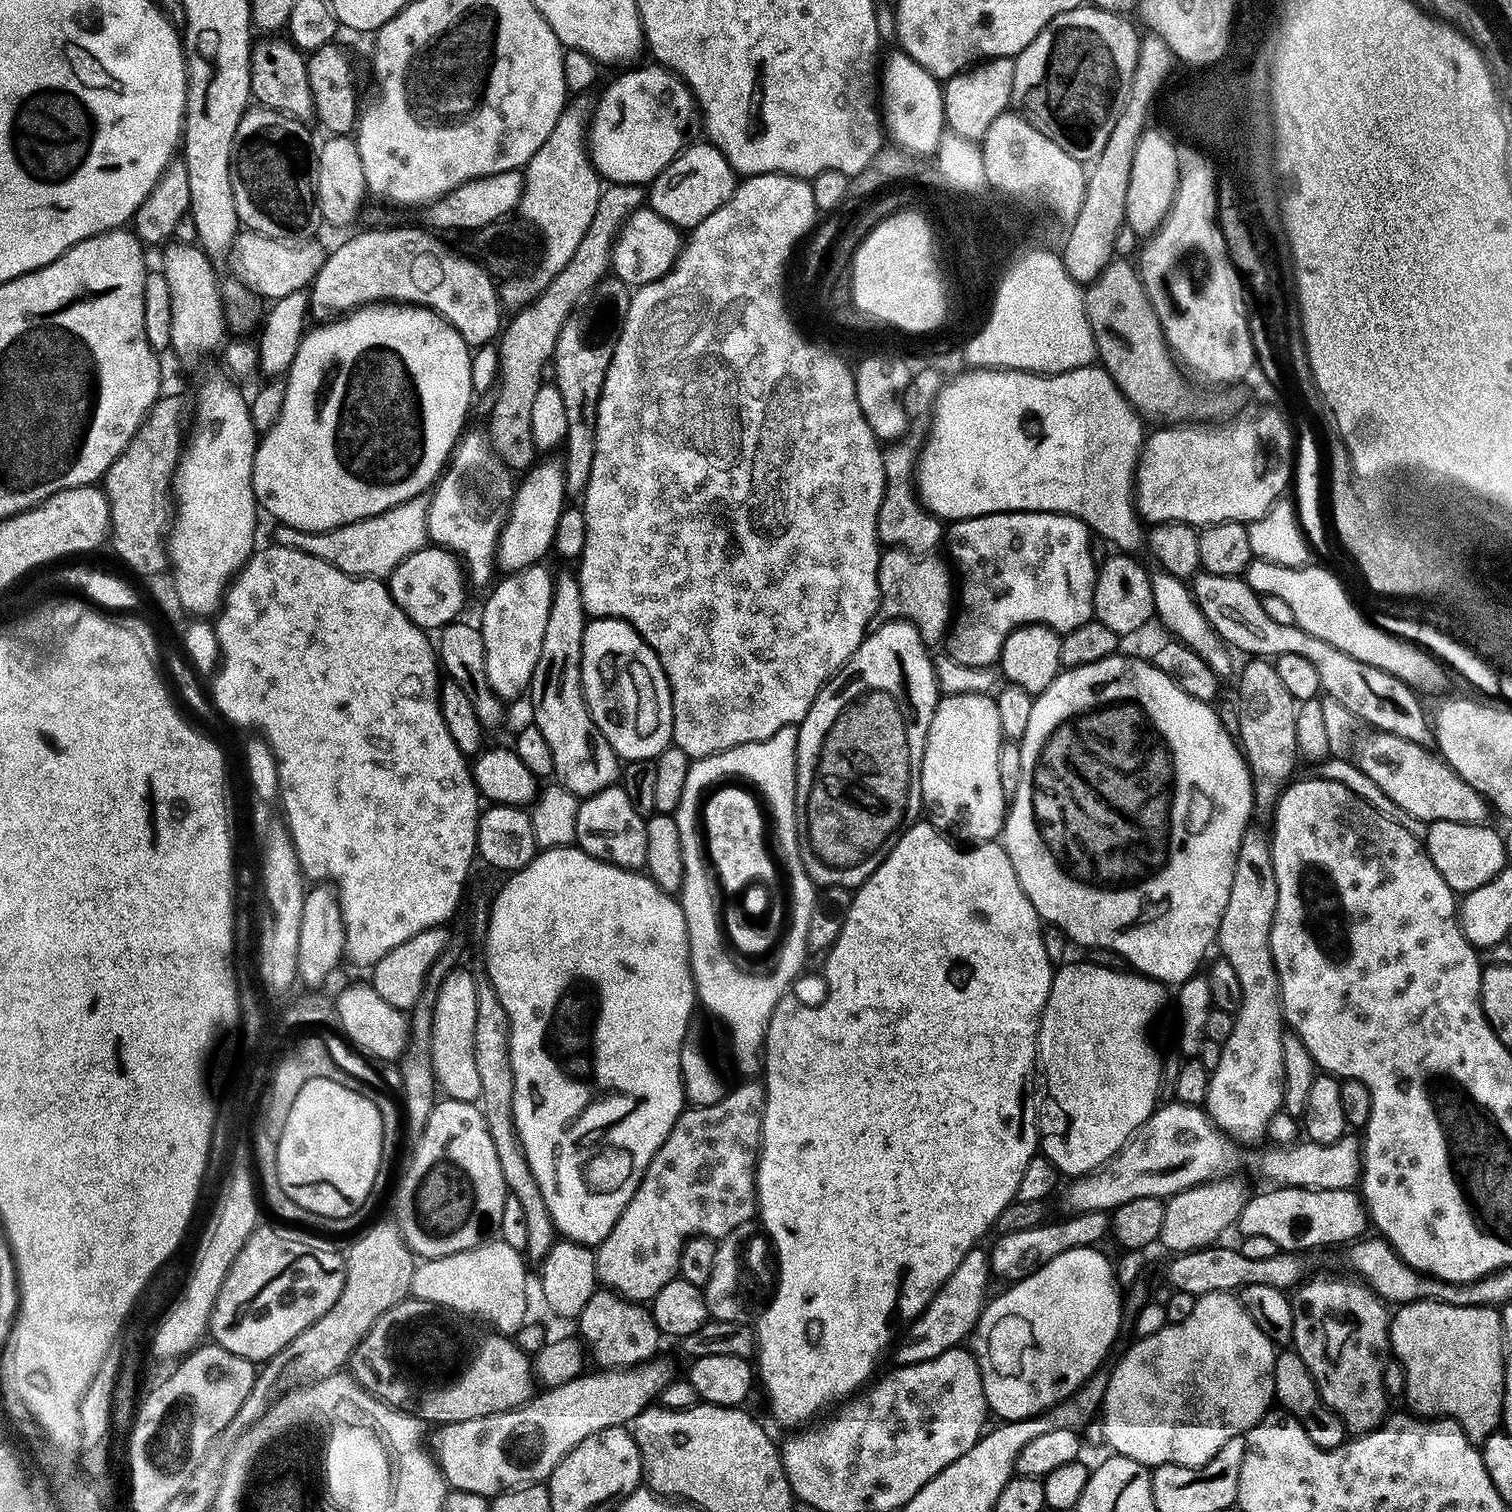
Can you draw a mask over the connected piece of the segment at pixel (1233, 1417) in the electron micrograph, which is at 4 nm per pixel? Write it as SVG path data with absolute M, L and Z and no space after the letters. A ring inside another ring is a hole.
M1207 1292L1205 1296L1198 1296L1194 1310L1190 1310L1190 1314L1186 1314L1186 1318L1182 1318L1182 1322L1177 1324L1167 1323L1157 1333L1150 1334L1148 1337L1139 1337L1135 1342L1137 1344L1132 1344L1125 1350L1124 1357L1116 1364L1116 1369L1111 1369L1109 1386L1105 1392L1102 1405L1104 1440L1112 1447L1109 1449L1117 1456L1134 1458L1134 1462L1142 1462L1149 1466L1177 1464L1178 1466L1197 1468L1206 1462L1210 1462L1210 1458L1214 1458L1222 1450L1222 1446L1226 1446L1226 1442L1230 1442L1230 1438L1244 1436L1273 1407L1276 1395L1274 1390L1274 1362L1278 1352L1272 1339L1266 1334L1262 1334L1262 1330L1258 1330L1254 1318L1250 1318L1250 1314L1244 1308L1239 1295L1230 1292Z

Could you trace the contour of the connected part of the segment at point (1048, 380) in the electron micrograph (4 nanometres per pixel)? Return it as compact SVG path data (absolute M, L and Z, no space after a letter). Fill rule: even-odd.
M1103 366L1075 368L1056 375L1037 375L1035 372L1019 372L1013 368L973 368L960 372L952 381L941 383L936 402L932 405L932 422L926 439L916 458L914 487L927 512L939 516L941 521L965 520L975 516L985 516L995 512L1060 512L1063 516L1073 516L1083 522L1093 533L1113 544L1113 549L1124 554L1132 554L1136 547L1146 540L1145 529L1134 503L1134 477L1136 462L1140 459L1140 449L1146 439L1146 428L1140 425L1141 417L1113 382L1111 374Z

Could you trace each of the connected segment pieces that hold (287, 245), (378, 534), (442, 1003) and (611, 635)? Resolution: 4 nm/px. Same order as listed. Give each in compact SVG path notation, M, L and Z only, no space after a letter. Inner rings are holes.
M244 230L237 235L230 256L236 259L239 279L243 280L248 291L257 297L265 296L266 301L273 302L305 289L322 267L326 248L312 243L316 242L285 242Z
M427 493L416 495L380 515L328 529L326 532L306 532L278 522L273 525L273 543L279 547L302 549L311 556L329 561L351 576L386 578L409 554L427 545L430 500Z
M457 968L448 974L440 987L434 1011L436 1014L431 1030L431 1058L437 1087L445 1094L447 1099L477 1103L481 1094L481 1086L479 1085L478 1068L473 1060L474 1023L477 1018L475 975L464 971L463 968Z
M601 616L592 618L584 625L584 637L582 638L582 650L580 651L580 685L584 688L584 700L588 703L590 714L594 718L594 722L598 726L598 730L606 738L606 742L610 742L610 746L620 757L621 761L630 760L655 760L662 754L662 750L666 750L673 743L672 738L672 695L670 694L670 686L666 674L662 670L662 662L658 662L658 654L654 654L654 650L641 638L638 630L634 630L634 626L630 626L624 620L618 618L610 618L609 616Z

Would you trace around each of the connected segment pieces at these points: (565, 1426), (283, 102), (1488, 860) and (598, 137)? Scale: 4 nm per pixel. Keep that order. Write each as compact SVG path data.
M653 1358L646 1364L639 1365L634 1368L610 1368L607 1370L592 1370L587 1374L576 1376L570 1382L566 1382L557 1388L544 1388L540 1393L533 1395L531 1400L525 1402L520 1408L512 1408L508 1412L499 1412L498 1414L490 1414L482 1418L470 1418L470 1422L454 1422L453 1424L441 1424L435 1429L436 1432L432 1436L432 1445L430 1451L437 1464L440 1465L440 1471L443 1472L445 1480L455 1491L473 1492L474 1494L482 1494L489 1498L495 1498L502 1492L509 1491L513 1488L523 1488L529 1484L538 1484L547 1481L548 1477L558 1466L558 1462L562 1462L562 1458L566 1458L566 1454L570 1454L570 1450L574 1450L574 1446L578 1446L578 1442L582 1442L582 1438L590 1438L590 1434L598 1434L598 1430L606 1430L607 1428L619 1428L621 1426L631 1425L632 1420L640 1411L649 1407L659 1397L660 1392L668 1385L670 1373L666 1365L660 1361L660 1358Z
M260 38L253 43L250 58L250 86L252 100L257 105L273 108L296 120L311 121L314 116L314 98L310 94L310 82L306 78L308 61L291 39Z
M1431 821L1427 825L1426 847L1428 856L1442 870L1446 870L1455 891L1467 894L1488 880L1499 875L1509 863L1510 857L1504 849L1503 835L1488 828L1487 823L1463 824L1462 822Z
M655 62L649 65L649 68L629 67L621 71L624 73L617 80L609 82L600 101L597 104L595 101L586 129L586 147L592 164L605 181L613 184L651 185L656 176L662 174L666 166L670 166L675 156L684 151L690 140L688 131L691 130L692 123L697 123L698 120L696 100L684 79Z

